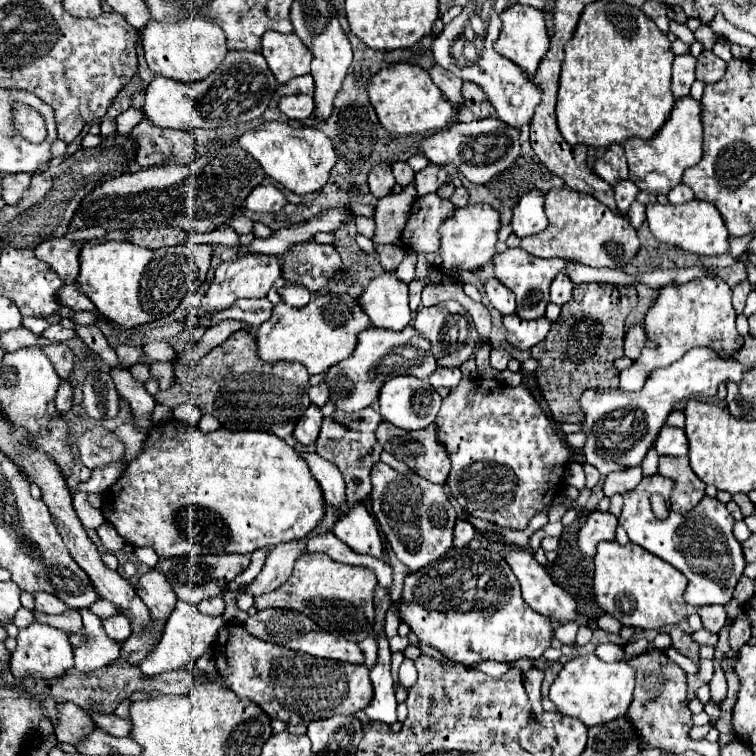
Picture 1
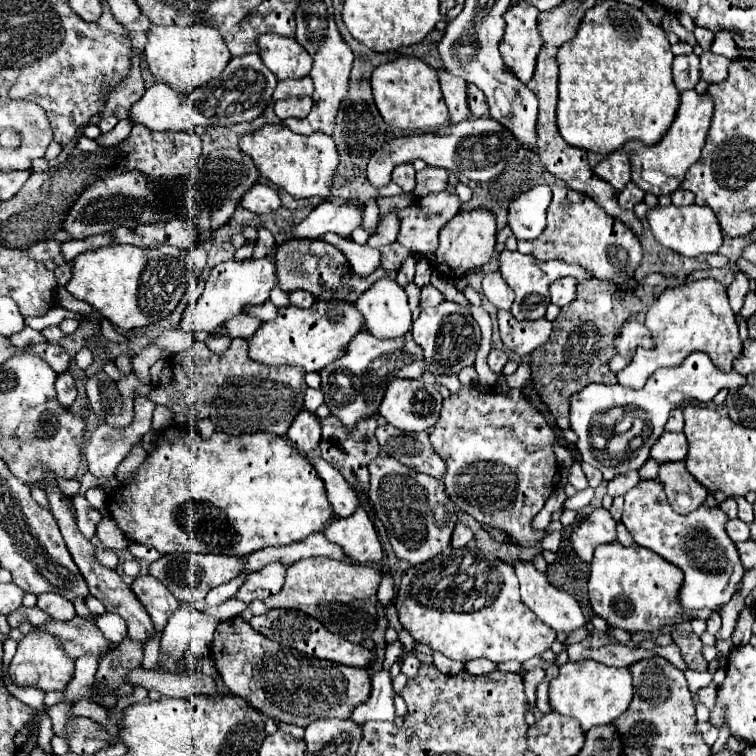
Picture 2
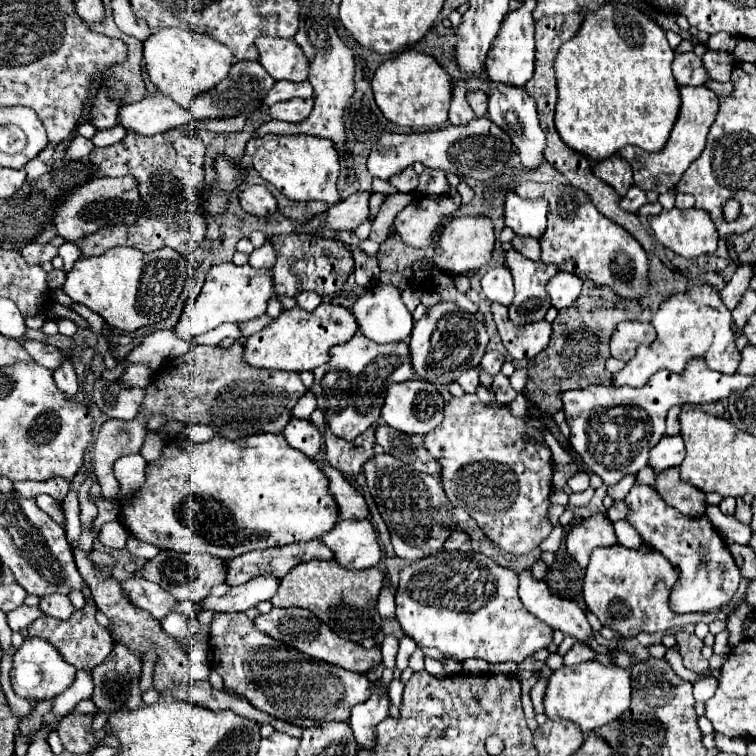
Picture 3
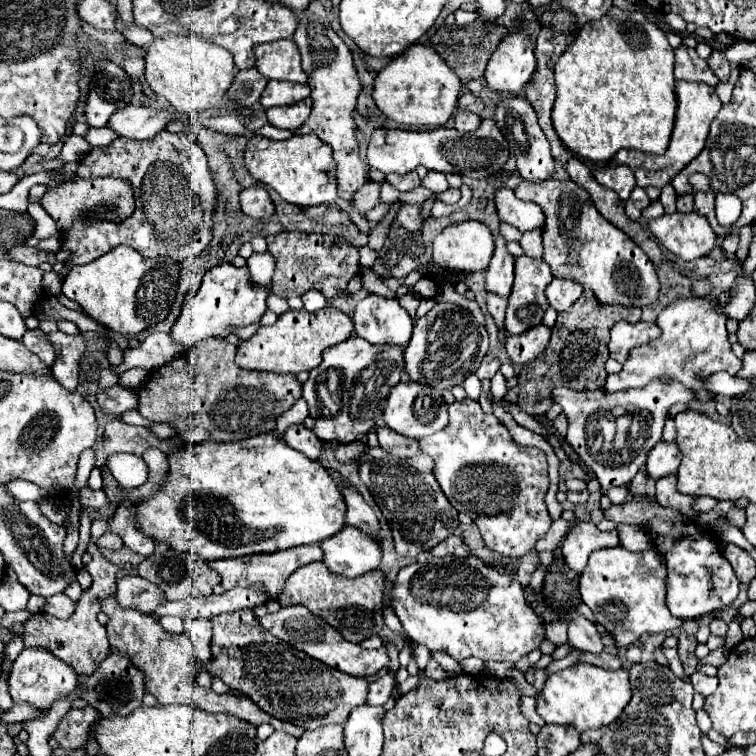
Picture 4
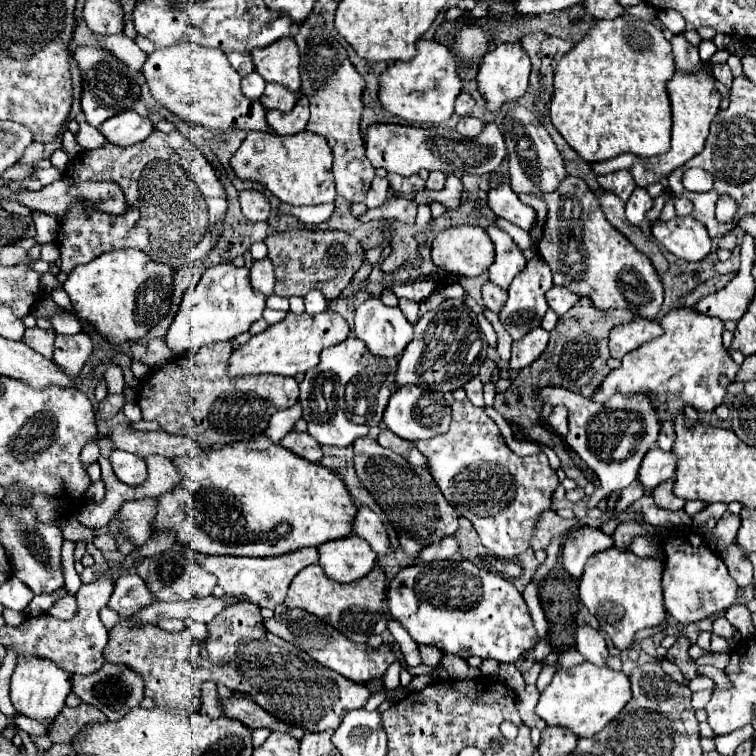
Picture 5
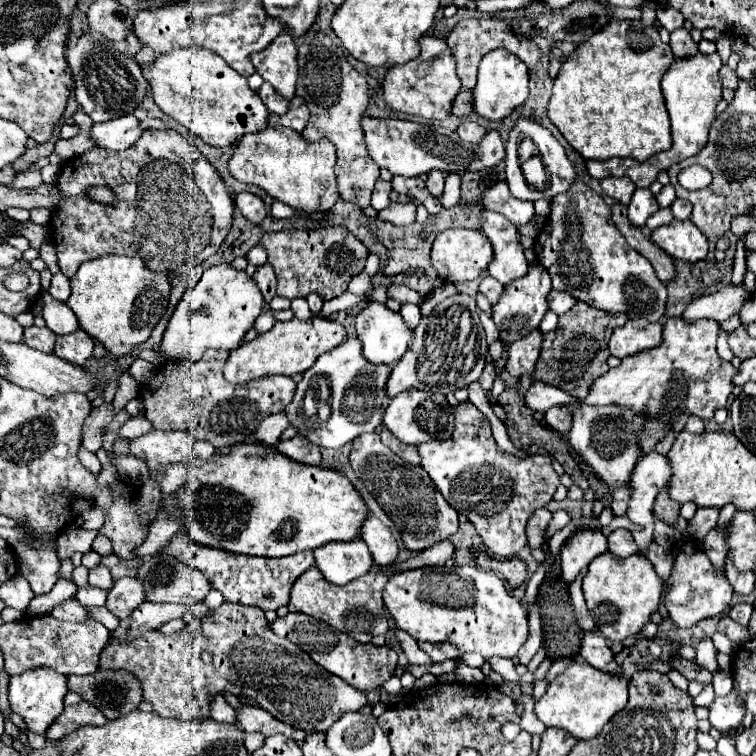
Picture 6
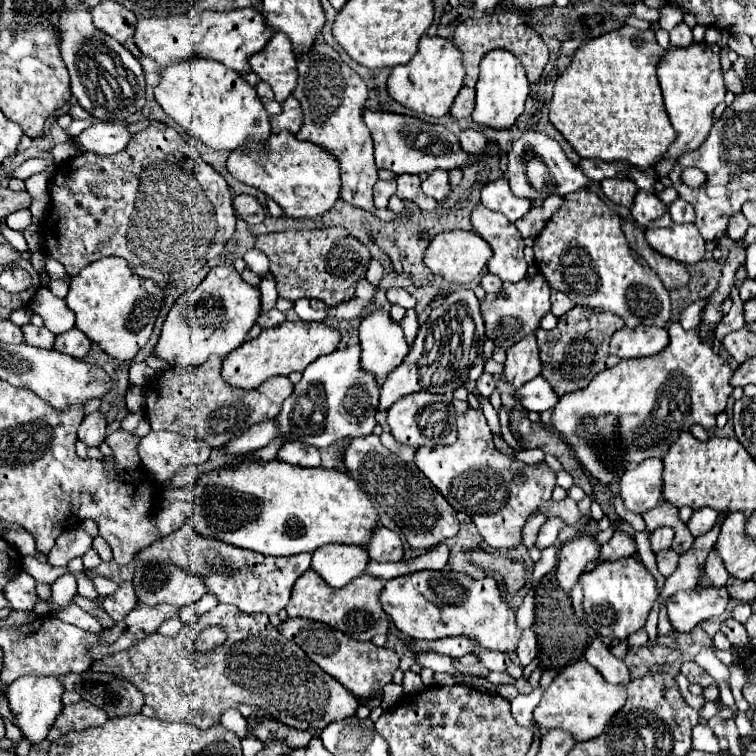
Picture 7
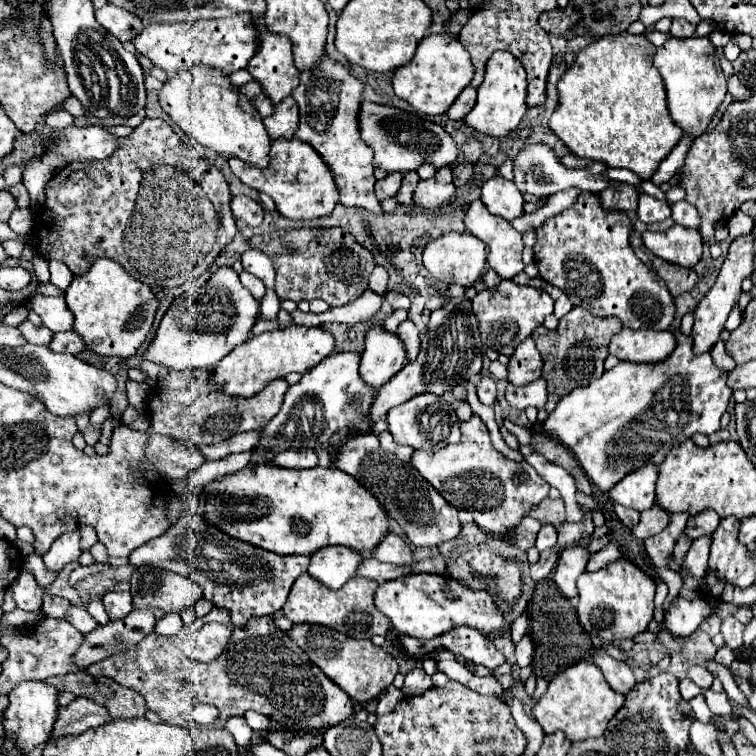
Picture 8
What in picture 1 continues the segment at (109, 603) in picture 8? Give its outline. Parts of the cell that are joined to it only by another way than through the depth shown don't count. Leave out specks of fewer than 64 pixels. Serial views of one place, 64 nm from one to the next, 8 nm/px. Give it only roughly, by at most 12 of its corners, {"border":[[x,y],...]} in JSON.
{"border":[[164,574],[140,576],[136,594],[162,634],[178,600]]}

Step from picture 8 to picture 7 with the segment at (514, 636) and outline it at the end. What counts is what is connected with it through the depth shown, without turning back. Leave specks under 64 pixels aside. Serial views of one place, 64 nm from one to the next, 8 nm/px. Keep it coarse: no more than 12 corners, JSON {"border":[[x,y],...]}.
{"border":[[538,583],[527,589],[516,612],[518,626],[524,630],[534,623],[535,592]]}

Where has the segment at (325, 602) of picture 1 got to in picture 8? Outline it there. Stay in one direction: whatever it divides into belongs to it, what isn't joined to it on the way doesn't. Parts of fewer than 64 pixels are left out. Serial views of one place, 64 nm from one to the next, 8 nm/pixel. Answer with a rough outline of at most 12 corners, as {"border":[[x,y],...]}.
{"border":[[304,574],[282,610],[352,638],[386,636],[378,582],[354,576],[340,590]]}

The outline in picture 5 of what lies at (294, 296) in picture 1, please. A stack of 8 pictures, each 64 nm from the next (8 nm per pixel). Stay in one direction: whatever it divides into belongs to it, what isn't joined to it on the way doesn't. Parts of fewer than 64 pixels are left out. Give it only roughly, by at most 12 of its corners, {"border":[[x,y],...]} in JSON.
{"border":[[316,290],[308,292],[306,312],[324,312],[328,308],[324,296]]}

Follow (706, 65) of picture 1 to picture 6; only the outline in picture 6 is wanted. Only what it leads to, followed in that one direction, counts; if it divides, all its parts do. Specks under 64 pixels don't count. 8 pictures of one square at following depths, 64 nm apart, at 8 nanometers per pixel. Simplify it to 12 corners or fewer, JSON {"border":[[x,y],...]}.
{"border":[[722,66],[720,80],[724,88],[738,88],[738,76],[728,66]]}

